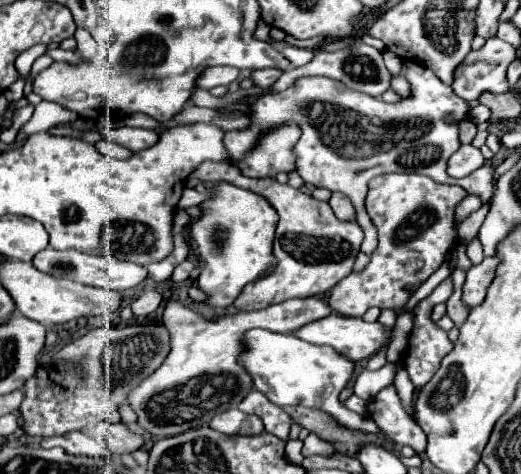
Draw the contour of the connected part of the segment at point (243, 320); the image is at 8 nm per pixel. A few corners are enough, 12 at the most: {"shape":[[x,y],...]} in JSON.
{"shape":[[315,296],[207,320],[169,300],[165,362],[129,394],[163,438],[255,390],[247,330],[291,334],[333,310]]}

